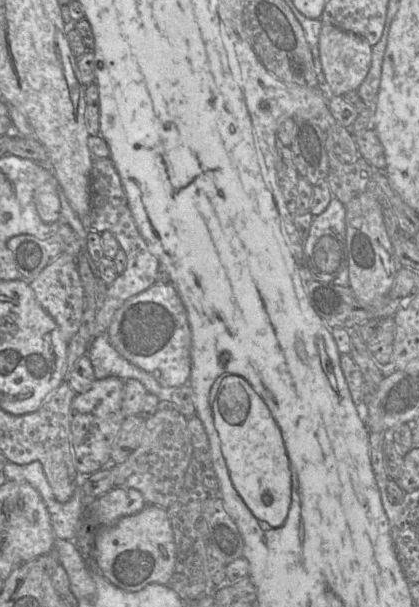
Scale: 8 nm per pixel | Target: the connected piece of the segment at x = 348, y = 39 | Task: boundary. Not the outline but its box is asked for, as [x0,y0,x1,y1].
[319,23,372,96]

